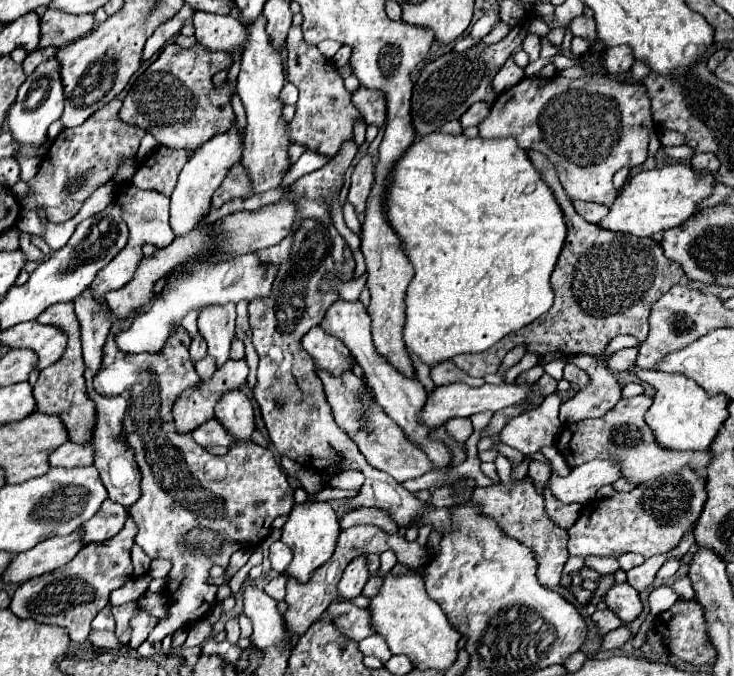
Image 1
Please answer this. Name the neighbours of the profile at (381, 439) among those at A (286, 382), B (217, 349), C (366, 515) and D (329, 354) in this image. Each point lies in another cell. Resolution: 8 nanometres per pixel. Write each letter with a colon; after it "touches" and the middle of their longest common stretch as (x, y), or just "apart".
A: touches (348, 434)
B: apart
C: apart
D: touches (331, 371)

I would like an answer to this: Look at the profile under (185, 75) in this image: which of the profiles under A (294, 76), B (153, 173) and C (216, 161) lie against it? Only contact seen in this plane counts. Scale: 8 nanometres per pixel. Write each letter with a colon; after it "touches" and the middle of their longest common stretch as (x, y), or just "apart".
A: apart
B: touches (176, 148)
C: touches (216, 135)

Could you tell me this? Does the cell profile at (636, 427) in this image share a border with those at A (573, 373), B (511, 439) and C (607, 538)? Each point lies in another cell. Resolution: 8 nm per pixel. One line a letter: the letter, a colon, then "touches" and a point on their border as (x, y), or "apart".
A: apart
B: touches (558, 435)
C: touches (672, 473)

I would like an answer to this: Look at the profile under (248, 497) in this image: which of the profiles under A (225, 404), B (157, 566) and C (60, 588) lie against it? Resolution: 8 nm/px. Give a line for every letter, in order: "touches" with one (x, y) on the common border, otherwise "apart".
A: touches (242, 442)
B: touches (165, 559)
C: touches (136, 525)

